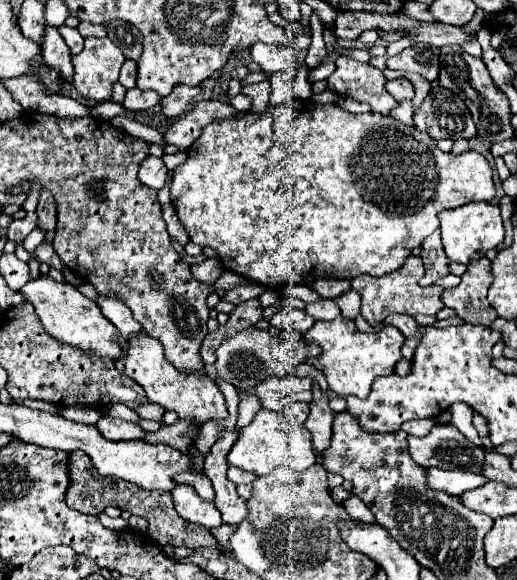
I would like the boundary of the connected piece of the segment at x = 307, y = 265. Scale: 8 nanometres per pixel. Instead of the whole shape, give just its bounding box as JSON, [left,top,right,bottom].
[171,97,495,291]

